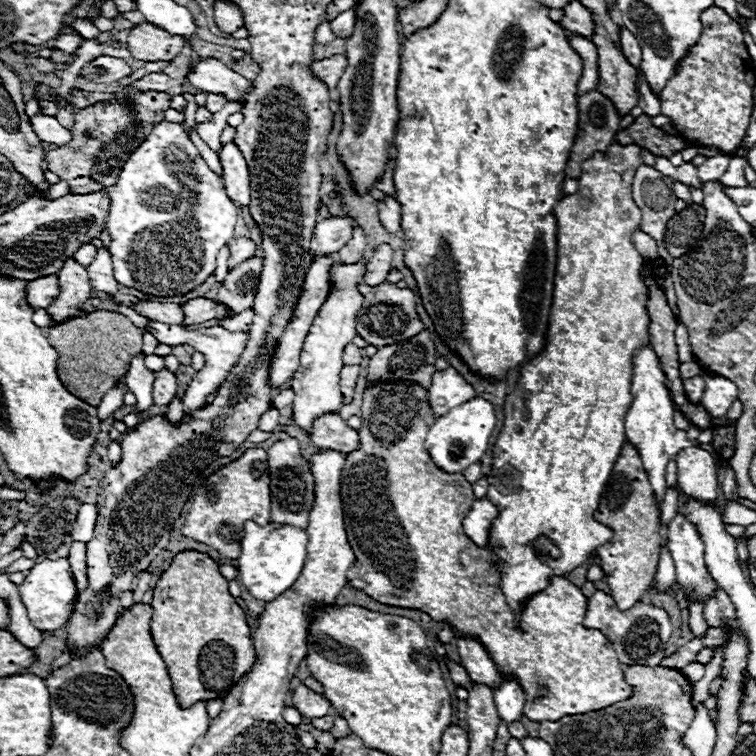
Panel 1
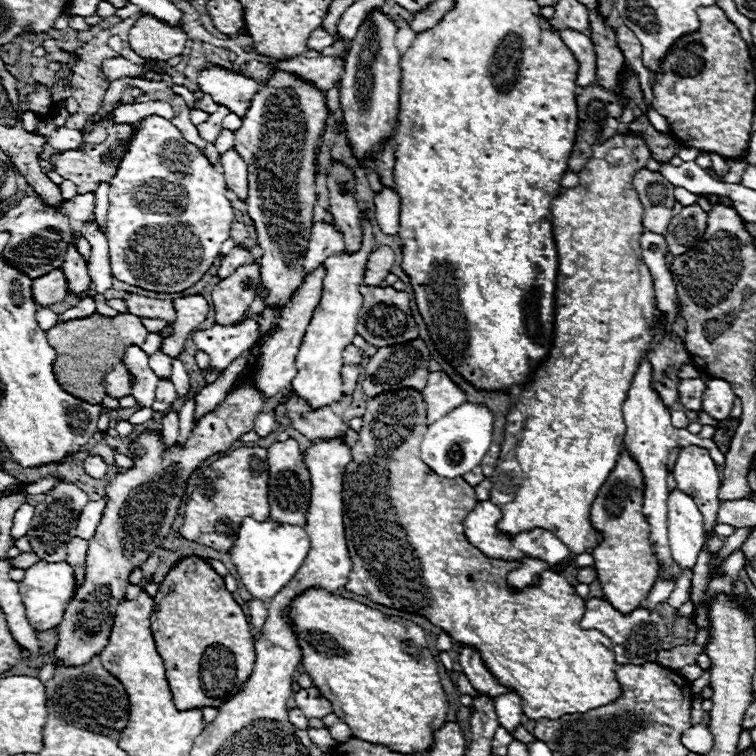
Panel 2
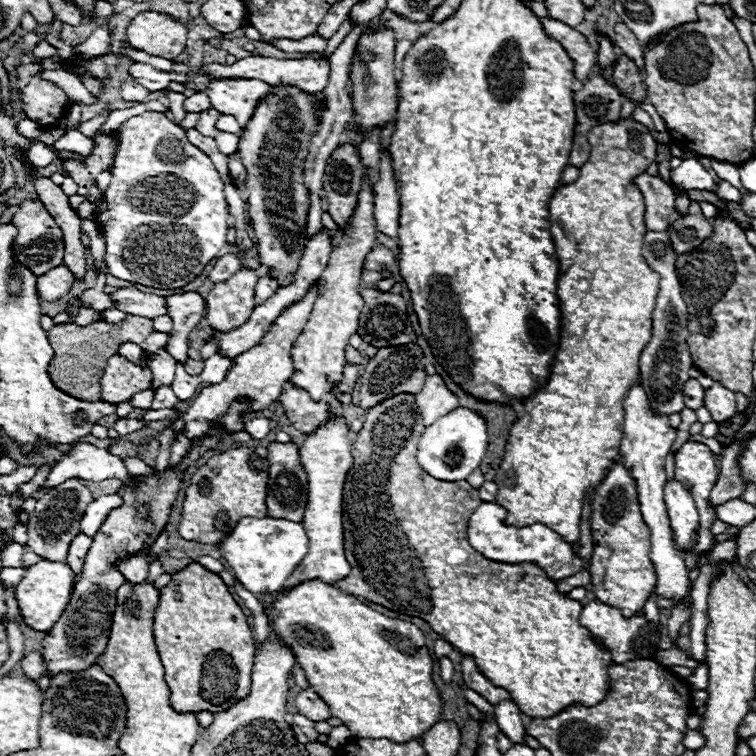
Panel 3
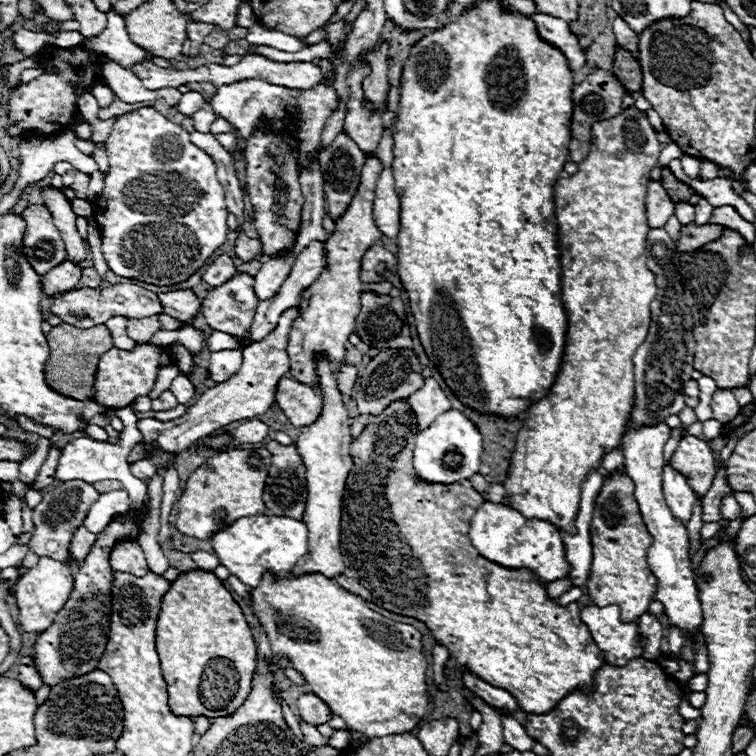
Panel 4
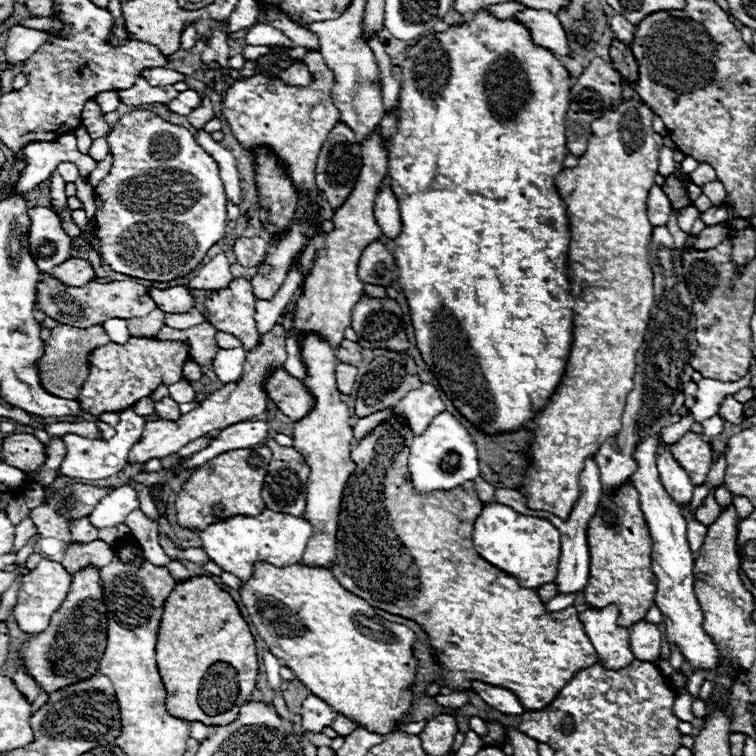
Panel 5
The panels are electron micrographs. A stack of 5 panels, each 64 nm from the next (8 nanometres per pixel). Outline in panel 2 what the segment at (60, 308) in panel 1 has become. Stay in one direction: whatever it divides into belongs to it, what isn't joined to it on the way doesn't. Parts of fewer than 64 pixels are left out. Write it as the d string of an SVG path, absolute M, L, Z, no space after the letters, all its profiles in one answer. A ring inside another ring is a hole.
M70 246L66 256L64 256L64 264L62 264L62 272L68 284L68 292L70 294L86 294L88 286L90 286L90 276L86 270L86 262L82 260L82 256L76 252L76 246Z

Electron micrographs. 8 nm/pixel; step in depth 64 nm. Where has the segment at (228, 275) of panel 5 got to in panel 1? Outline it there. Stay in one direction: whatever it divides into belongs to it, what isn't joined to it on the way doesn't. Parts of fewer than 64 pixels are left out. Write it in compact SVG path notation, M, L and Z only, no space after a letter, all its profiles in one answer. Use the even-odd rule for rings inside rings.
M246 236L234 238L234 240L228 244L228 248L230 248L230 260L228 260L228 266L236 266L236 264L244 262L244 258L254 256L254 252L258 250L256 242L250 240L250 238L246 238Z

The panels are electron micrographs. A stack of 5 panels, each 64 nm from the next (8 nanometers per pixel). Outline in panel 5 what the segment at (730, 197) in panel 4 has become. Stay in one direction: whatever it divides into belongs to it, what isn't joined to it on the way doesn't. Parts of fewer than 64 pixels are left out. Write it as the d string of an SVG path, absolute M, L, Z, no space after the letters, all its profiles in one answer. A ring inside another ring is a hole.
M712 181L700 186L701 191L705 194L713 204L713 206L720 206L726 199L726 191L723 184L718 181Z

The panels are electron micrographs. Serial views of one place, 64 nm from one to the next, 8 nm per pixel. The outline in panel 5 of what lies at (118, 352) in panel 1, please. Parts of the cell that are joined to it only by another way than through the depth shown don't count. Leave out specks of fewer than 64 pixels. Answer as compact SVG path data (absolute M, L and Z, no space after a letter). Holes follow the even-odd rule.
M156 308L152 314L144 318L131 318L127 322L130 336L138 336L138 338L156 336L158 330L164 326L164 312ZM58 324L52 328L50 338L46 340L46 354L40 360L40 382L42 386L60 398L78 400L78 394L84 386L84 380L90 374L90 362L88 356L94 348L108 344L108 334L102 328L102 324L96 324L92 328L74 328L66 324Z

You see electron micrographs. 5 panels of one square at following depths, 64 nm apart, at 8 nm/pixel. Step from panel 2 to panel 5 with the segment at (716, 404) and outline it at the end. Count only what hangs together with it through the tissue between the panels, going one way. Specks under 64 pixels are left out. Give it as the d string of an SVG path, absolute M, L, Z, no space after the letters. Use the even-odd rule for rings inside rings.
M726 396L720 404L718 416L730 424L740 424L742 422L742 404L734 400L734 396Z

